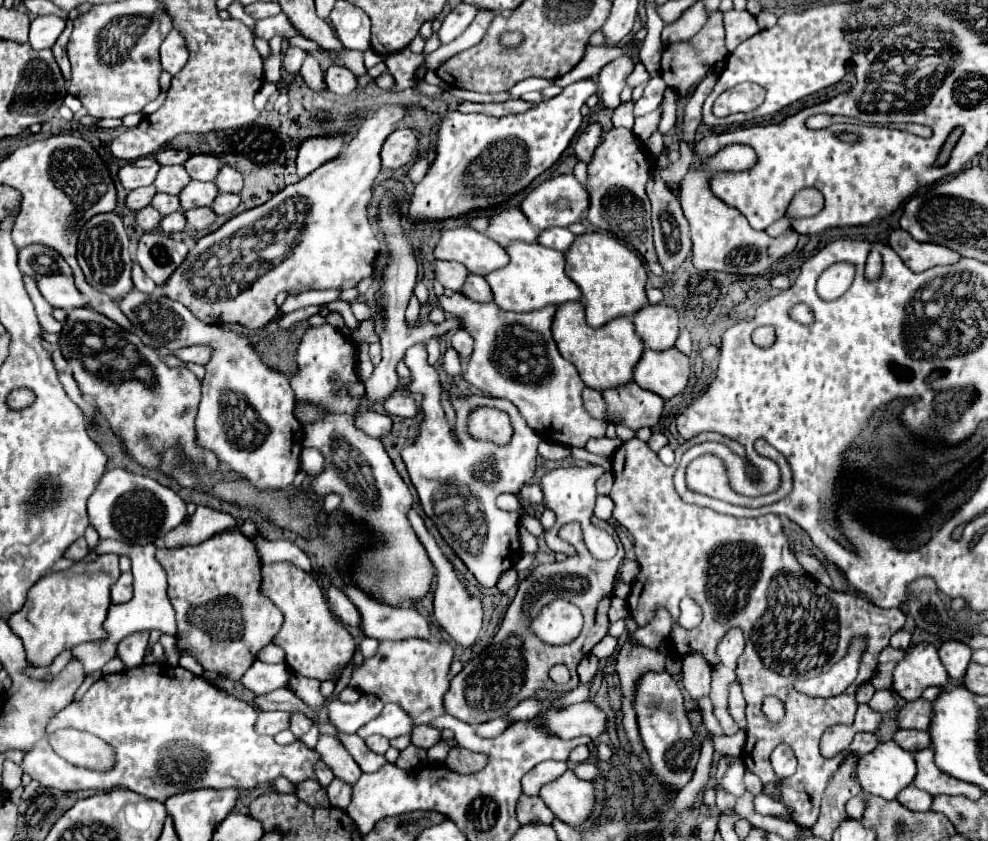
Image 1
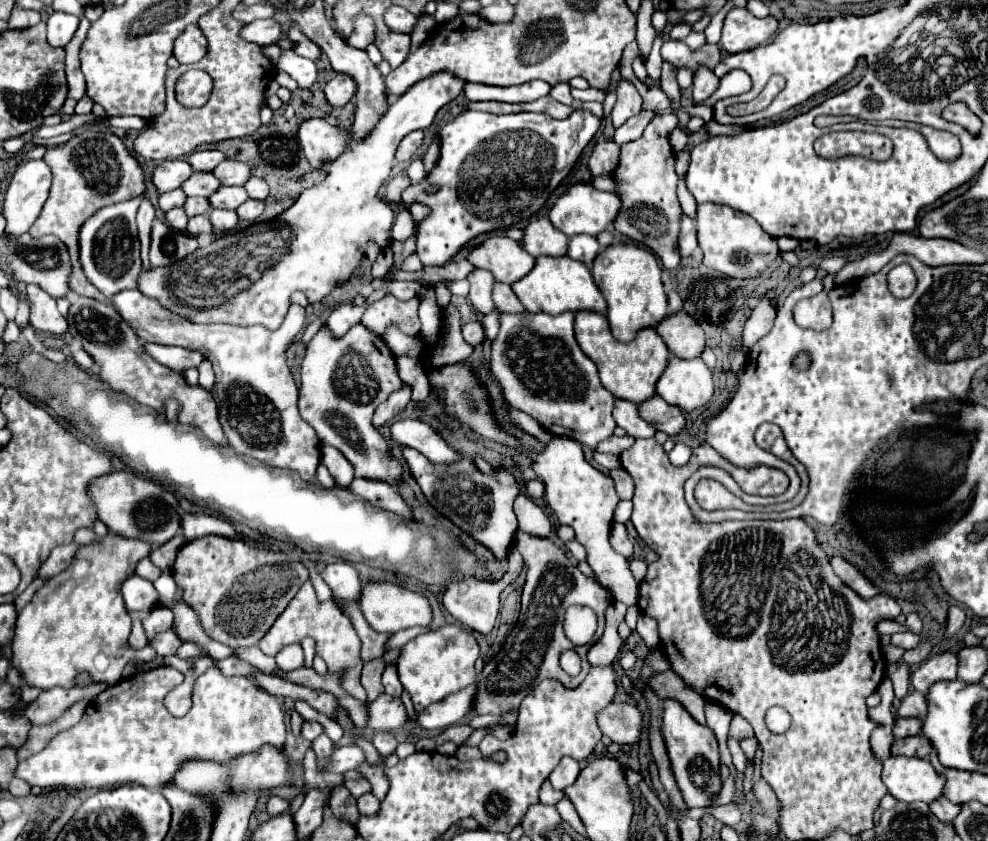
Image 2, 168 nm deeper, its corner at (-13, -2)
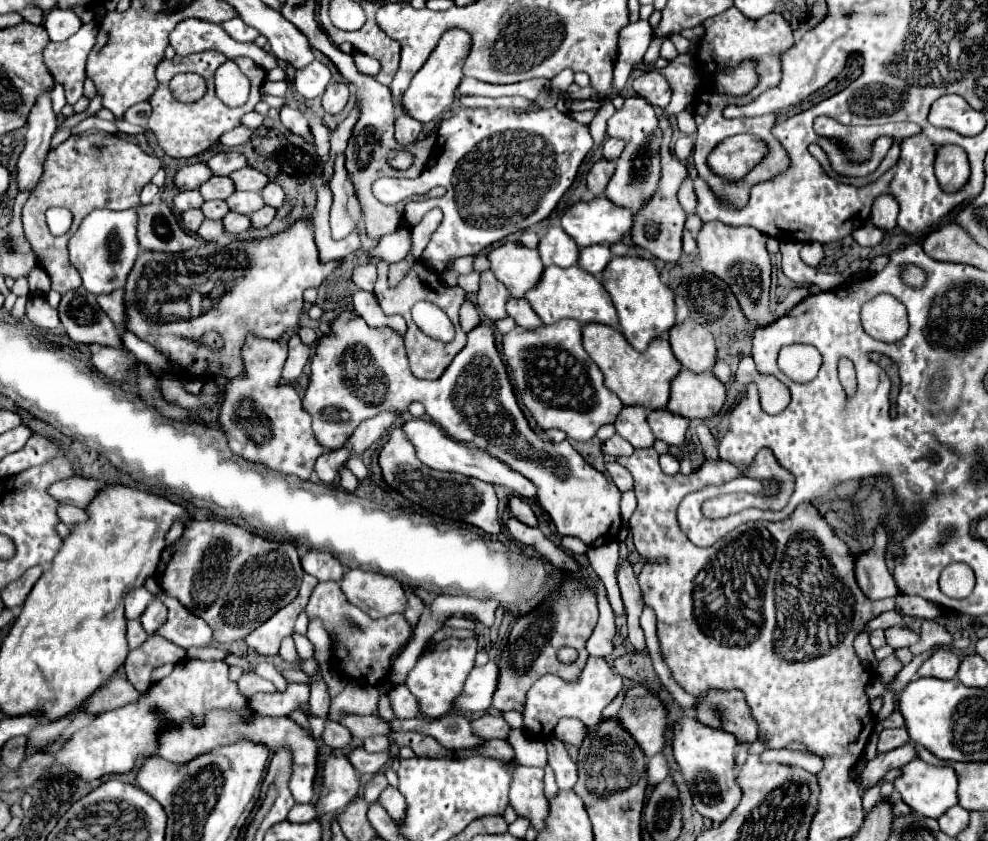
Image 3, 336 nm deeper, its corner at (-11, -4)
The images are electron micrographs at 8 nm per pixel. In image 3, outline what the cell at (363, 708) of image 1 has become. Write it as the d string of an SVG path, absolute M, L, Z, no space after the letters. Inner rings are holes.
M405 685L393 687L387 695L389 695L391 709L393 709L397 719L413 719L419 715L419 705Z

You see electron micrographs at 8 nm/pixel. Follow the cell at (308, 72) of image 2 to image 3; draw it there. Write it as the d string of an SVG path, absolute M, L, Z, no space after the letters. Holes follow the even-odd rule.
M313 61L311 65L295 71L293 85L295 85L295 91L301 97L315 99L315 97L321 97L323 95L329 79L331 79L331 71L323 63Z

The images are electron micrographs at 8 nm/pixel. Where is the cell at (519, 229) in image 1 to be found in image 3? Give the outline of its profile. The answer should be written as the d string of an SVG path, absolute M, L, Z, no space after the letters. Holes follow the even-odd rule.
M549 227L547 233L541 237L537 251L541 255L541 261L545 267L557 265L557 267L571 267L577 265L579 259L579 247L565 235L561 227Z

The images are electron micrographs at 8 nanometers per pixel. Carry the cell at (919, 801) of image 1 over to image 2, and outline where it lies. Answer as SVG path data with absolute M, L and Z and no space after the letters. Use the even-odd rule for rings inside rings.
M941 797L939 801L933 801L929 807L931 807L931 813L935 813L935 817L943 823L951 823L961 811L961 805L955 805L945 797Z

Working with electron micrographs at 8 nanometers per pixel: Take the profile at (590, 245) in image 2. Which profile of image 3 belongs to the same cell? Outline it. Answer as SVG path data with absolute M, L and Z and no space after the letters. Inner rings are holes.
M581 247L579 251L579 265L593 275L599 275L609 263L609 259L609 247Z

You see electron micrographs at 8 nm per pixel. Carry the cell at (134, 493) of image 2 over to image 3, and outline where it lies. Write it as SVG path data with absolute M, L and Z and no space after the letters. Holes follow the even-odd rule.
M77 477L77 479L65 479L65 481L57 481L51 485L49 493L55 499L61 499L61 503L69 503L75 505L79 509L87 509L87 505L91 503L91 499L103 489L105 485L99 483L97 479L85 479L85 477Z

